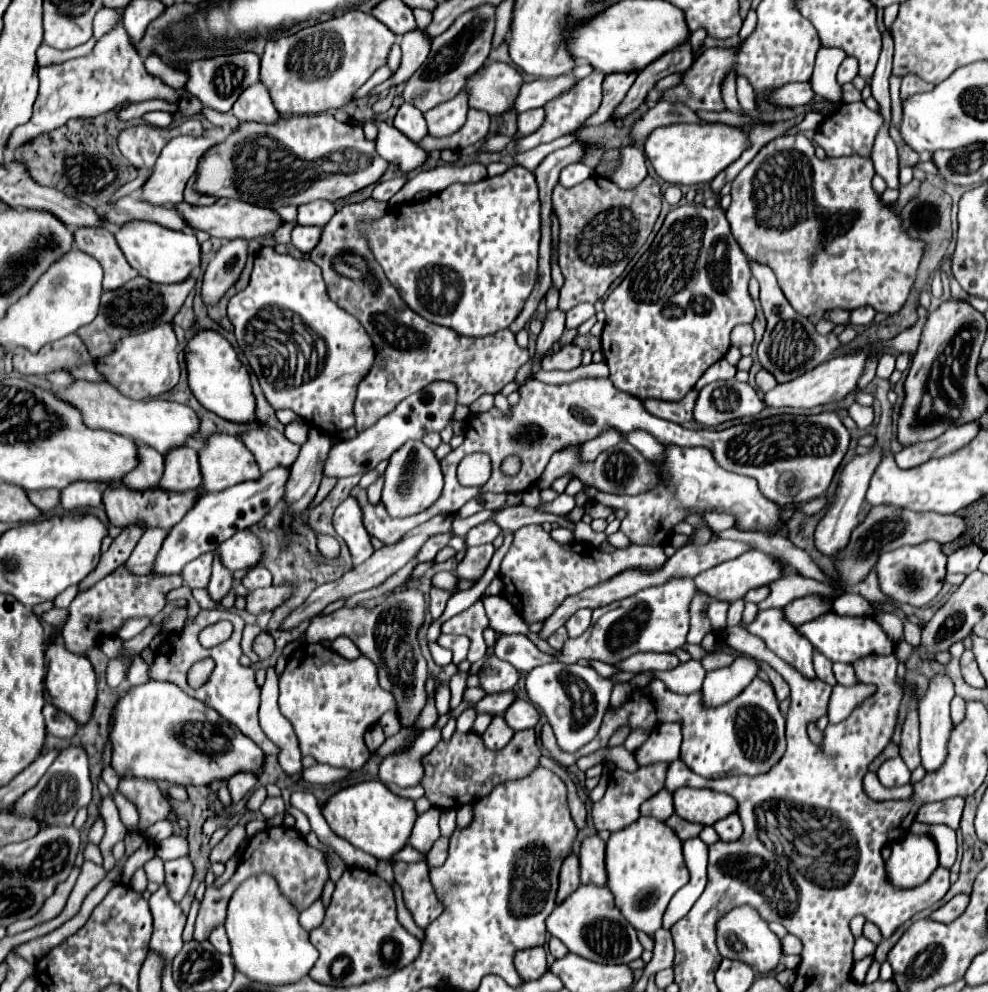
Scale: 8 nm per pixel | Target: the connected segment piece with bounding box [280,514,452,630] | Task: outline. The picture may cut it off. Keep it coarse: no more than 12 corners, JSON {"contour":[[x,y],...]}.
{"contour":[[434,516],[376,550],[340,580],[318,586],[284,618],[292,630],[328,604],[382,584],[452,516]]}

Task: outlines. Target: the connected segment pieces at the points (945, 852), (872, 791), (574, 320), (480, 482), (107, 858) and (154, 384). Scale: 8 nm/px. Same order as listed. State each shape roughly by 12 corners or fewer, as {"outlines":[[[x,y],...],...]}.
{"outlines":[[[914,822],[910,832],[934,836],[940,866],[956,862],[956,832]],[[874,772],[864,776],[864,792],[872,800],[906,800],[912,786],[884,788]],[[588,302],[566,312],[566,328],[578,328],[594,314]],[[468,454],[458,464],[462,486],[484,486],[492,474],[490,456]],[[112,798],[102,802],[102,818],[106,824],[100,850],[104,870],[116,864],[112,846],[126,836]],[[170,324],[122,338],[96,370],[132,400],[178,384]]]}

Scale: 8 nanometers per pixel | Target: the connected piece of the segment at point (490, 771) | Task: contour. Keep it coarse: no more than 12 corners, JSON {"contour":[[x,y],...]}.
{"contour":[[534,728],[488,750],[454,732],[424,756],[424,796],[458,810],[506,780],[526,778],[542,752]]}

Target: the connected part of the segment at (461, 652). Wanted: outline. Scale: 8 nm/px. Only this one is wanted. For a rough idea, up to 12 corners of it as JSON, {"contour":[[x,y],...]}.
{"contour":[[440,634],[438,644],[454,652],[456,666],[466,660],[466,636]]}

